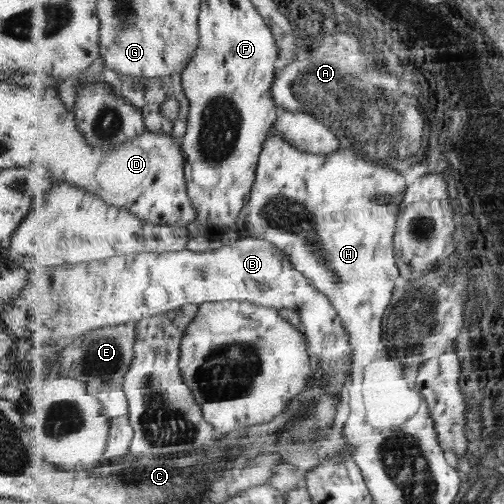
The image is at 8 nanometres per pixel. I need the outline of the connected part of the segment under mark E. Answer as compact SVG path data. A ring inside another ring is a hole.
M128 323L111 327L103 327L89 331L83 336L79 336L62 348L59 362L58 374L71 378L75 374L81 381L87 378L99 378L101 382L105 380L115 380L119 386L123 378L129 371L133 355L135 355L135 341L137 341L138 324Z

